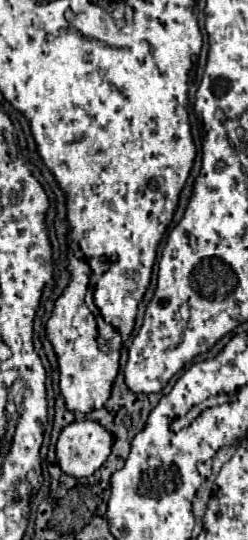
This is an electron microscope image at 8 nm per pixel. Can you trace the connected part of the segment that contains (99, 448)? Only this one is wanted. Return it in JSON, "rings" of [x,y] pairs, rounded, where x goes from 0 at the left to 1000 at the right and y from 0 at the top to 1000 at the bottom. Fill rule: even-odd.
{"rings":[[[298,780],[250,794],[226,820],[242,869],[306,887],[363,883],[444,843],[460,809],[387,780]]]}

